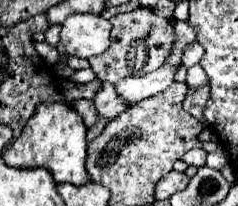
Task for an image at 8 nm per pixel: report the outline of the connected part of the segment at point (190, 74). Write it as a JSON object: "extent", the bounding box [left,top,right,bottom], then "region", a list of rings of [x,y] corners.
{"extent":[186,64,208,93],"region":[[[199,64],[187,69],[186,85],[188,87],[188,93],[192,93],[192,91],[195,91],[198,87],[207,83],[208,77]]]}

